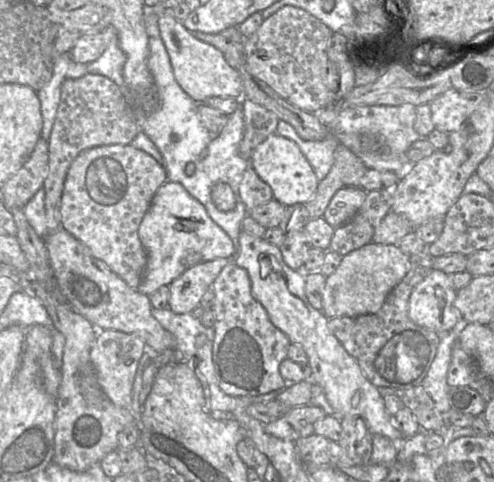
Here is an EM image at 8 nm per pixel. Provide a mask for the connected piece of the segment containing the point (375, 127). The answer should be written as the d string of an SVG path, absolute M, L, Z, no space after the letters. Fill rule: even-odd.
M411 104L399 106L329 106L314 114L330 130L330 135L323 140L304 140L289 123L283 120L278 121L275 133L297 144L314 170L318 181L324 179L329 173L334 162L334 152L339 144L346 146L359 157L367 169L402 174L408 168L406 157L408 148L420 138L426 138L420 137L414 129L416 106Z

